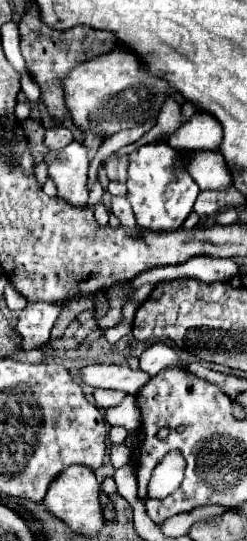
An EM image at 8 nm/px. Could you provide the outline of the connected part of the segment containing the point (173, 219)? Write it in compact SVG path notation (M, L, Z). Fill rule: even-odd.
M146 143L132 151L128 163L128 201L134 209L134 217L140 229L150 231L172 231L182 227L186 217L192 213L192 205L198 197L198 185L190 179L180 155L166 143Z

